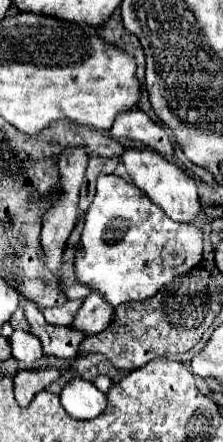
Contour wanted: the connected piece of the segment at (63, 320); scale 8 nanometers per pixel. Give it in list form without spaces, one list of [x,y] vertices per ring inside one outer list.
[[[67,301],[61,307],[51,307],[51,309],[43,309],[45,321],[53,323],[53,325],[71,325],[71,321],[75,319],[75,313],[81,309],[83,301]]]

